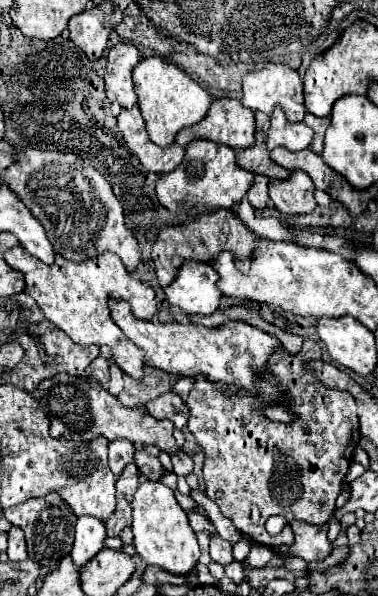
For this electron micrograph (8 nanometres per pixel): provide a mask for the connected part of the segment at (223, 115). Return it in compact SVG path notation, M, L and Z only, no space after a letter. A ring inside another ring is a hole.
M216 99L204 121L182 129L176 135L176 143L186 147L194 139L208 139L228 145L232 149L254 147L256 119L254 111L242 107L236 99Z

